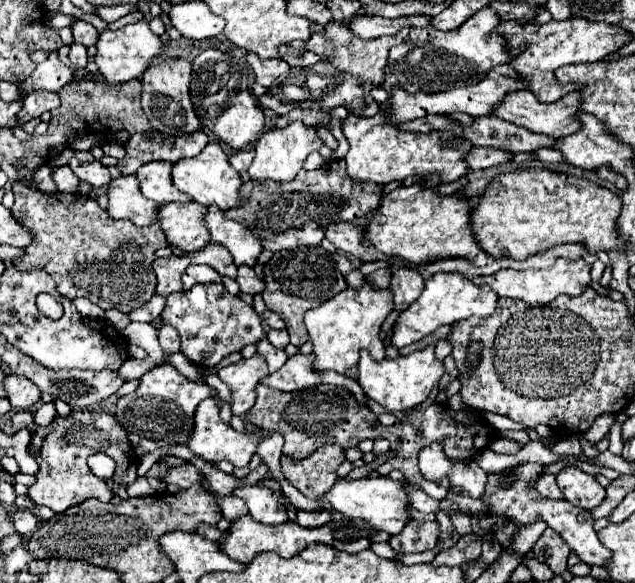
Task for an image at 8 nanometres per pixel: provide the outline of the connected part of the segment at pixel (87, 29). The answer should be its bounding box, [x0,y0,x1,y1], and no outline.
[70,19,98,47]

